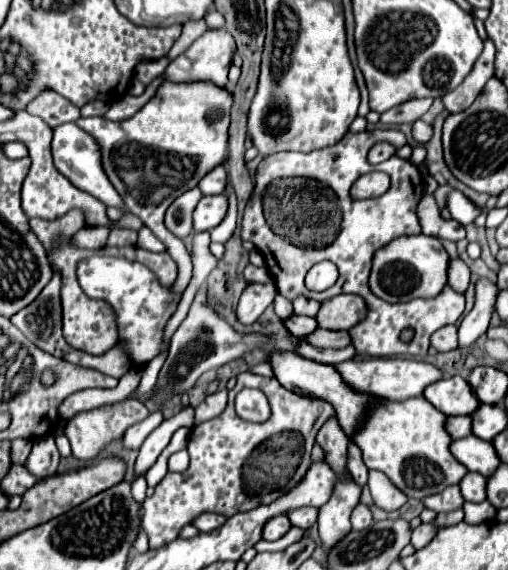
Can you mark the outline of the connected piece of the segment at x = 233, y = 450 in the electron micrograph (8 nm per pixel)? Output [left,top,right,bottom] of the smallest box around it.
[143,372,335,550]

